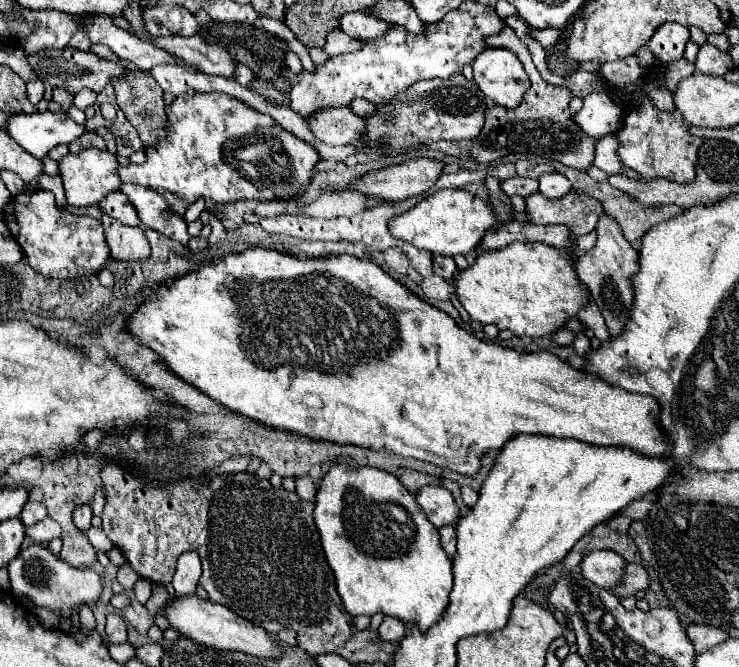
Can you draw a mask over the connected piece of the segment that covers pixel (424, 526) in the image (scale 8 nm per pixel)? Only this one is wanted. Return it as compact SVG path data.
M334 465L320 483L314 521L320 531L326 561L334 571L344 609L352 617L374 617L380 613L384 617L400 619L406 627L418 627L422 633L426 633L434 621L440 621L448 609L448 595L452 591L452 561L444 549L440 549L436 527L424 517L424 511L404 485L400 495L400 481L394 475L374 467L350 469Z

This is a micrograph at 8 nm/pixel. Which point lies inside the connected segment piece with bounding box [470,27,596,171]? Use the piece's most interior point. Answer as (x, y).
(542, 124)

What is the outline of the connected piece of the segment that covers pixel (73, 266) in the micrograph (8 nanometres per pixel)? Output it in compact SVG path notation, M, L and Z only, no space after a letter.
M26 191L12 197L2 211L6 227L24 251L24 259L44 277L72 279L88 273L98 273L110 259L110 249L98 219L78 217L60 209L48 191Z

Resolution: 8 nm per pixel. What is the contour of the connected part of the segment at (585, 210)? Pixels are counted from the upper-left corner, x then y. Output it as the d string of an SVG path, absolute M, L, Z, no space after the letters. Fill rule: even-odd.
M576 191L560 199L546 199L542 193L534 193L526 199L526 213L530 215L530 223L566 225L572 237L578 239L596 229L604 207L594 197L584 197Z

